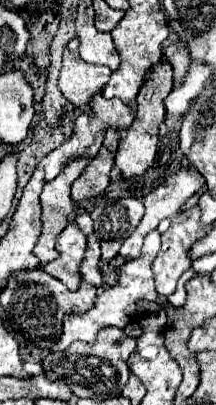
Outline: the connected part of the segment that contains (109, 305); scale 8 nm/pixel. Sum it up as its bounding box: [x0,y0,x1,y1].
[50,230,168,352]

